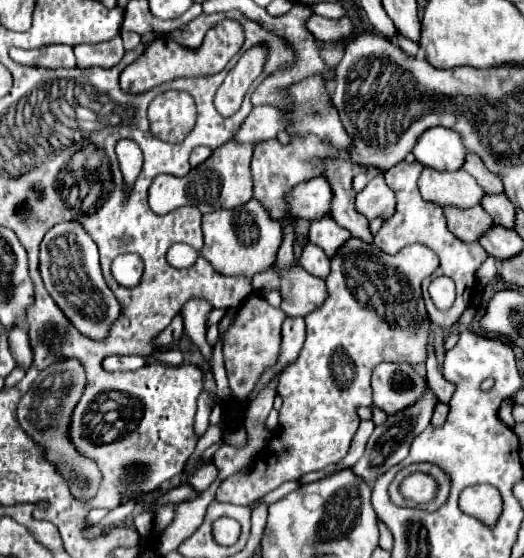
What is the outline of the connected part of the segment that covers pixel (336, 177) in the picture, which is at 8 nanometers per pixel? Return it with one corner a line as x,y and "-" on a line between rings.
334,156
328,160
328,168
324,168
324,178
332,188
332,218
352,236
372,242
372,234
368,230
368,220
354,210
352,190
352,170
354,164
346,156

